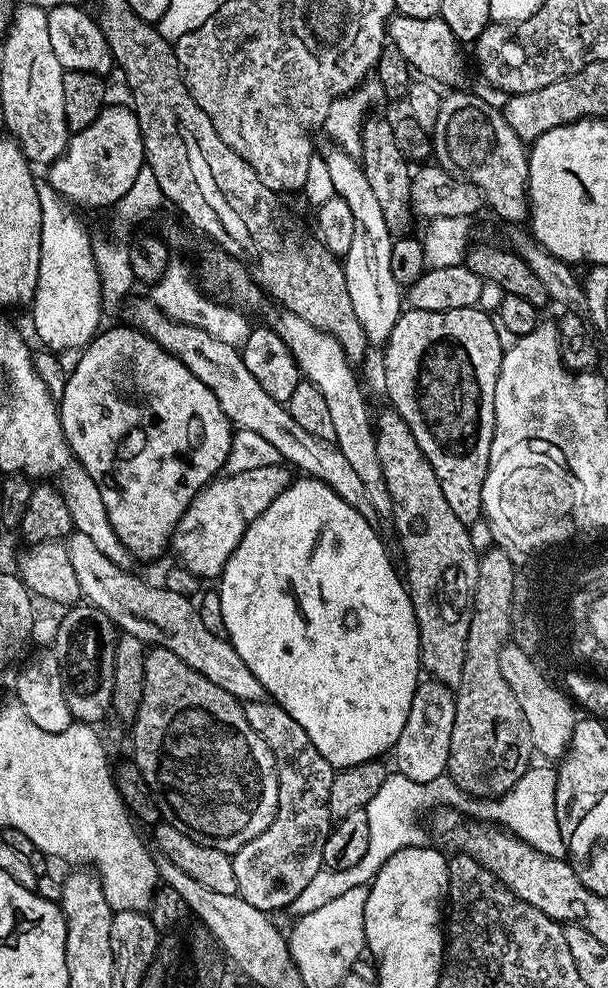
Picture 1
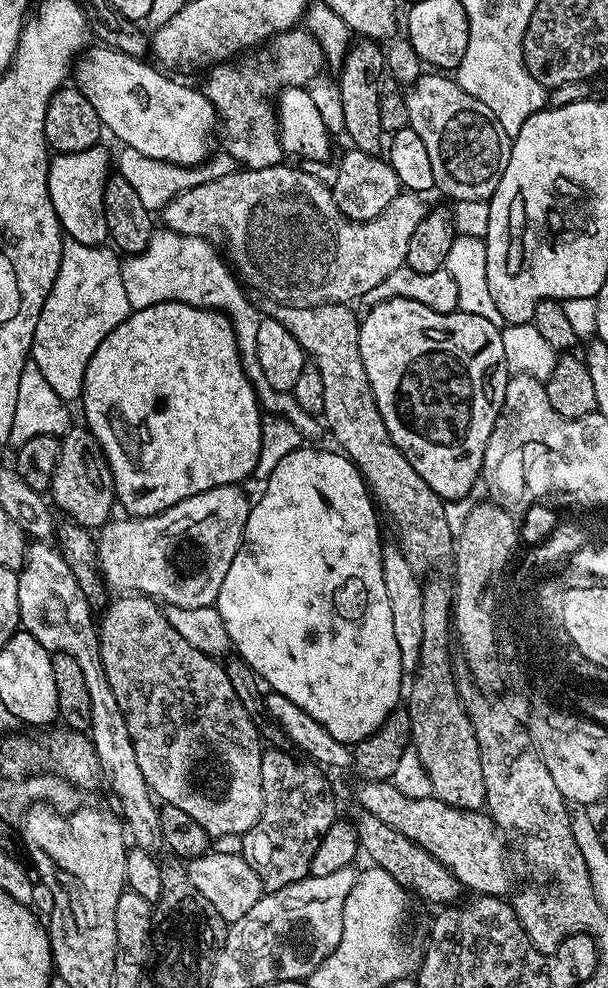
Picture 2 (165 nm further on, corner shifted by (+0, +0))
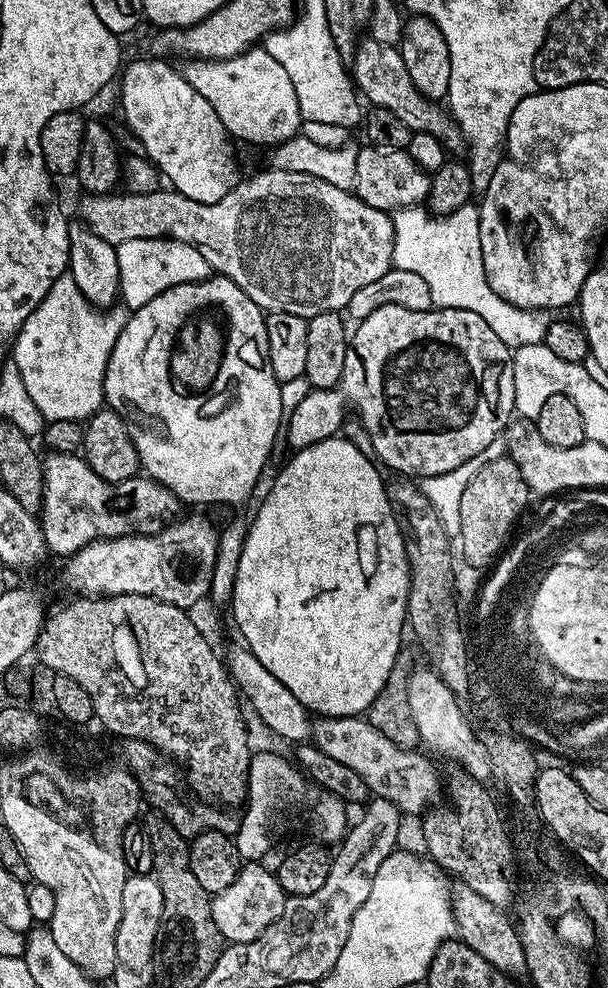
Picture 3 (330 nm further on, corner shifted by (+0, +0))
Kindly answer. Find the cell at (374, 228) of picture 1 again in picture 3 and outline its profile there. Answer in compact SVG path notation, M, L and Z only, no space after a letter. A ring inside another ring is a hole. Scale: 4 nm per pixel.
M252 46L236 57L225 60L189 59L187 63L182 68L186 82L190 82L190 86L194 86L194 90L202 94L202 98L206 98L210 106L214 106L214 114L218 114L229 137L236 139L237 136L248 144L275 146L285 144L301 131L298 95L295 94L290 75L286 74L285 67L272 58L264 46Z

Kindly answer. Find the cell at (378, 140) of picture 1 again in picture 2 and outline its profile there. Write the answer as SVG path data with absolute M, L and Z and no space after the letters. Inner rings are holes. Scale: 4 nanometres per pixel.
M357 39L345 56L345 62L338 73L338 85L342 100L345 130L343 135L352 139L351 147L358 152L379 153L380 139L386 133L378 111L380 89L386 79L385 49L375 40Z

